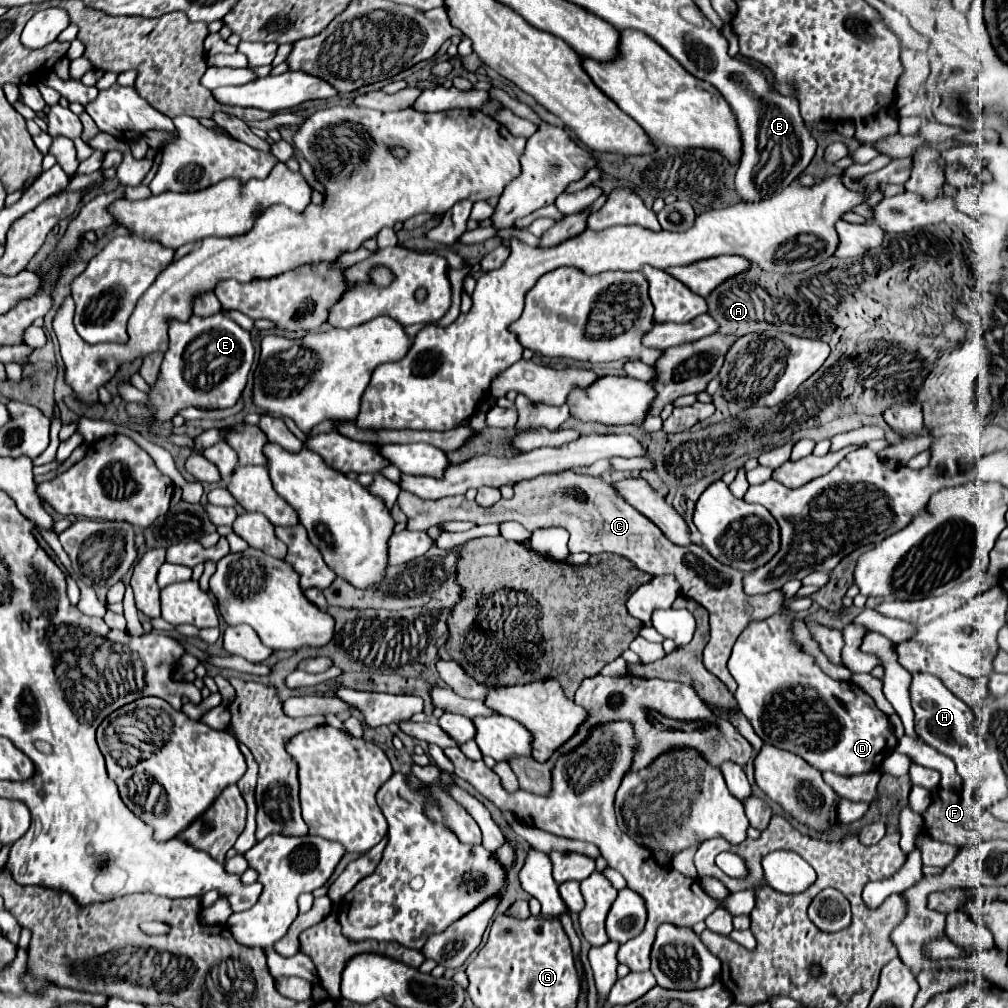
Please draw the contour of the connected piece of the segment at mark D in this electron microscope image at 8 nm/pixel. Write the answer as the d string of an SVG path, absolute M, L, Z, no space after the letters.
M776 613L762 621L752 621L734 645L728 669L738 683L734 693L738 707L752 723L756 735L764 743L800 755L820 771L834 771L838 775L868 773L878 769L884 757L888 757L898 745L888 717L876 707L868 693L864 693L854 683L838 683L830 679L818 667L818 663L814 663L814 659L810 659L810 655L798 647L798 641L792 637L792 617L786 613Z

